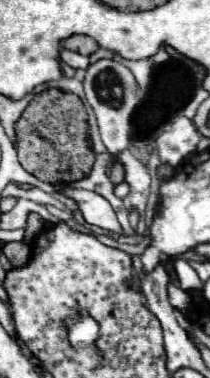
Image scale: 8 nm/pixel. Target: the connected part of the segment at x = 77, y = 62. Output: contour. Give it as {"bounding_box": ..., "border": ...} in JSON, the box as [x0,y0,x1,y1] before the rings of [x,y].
{"bounding_box":[60,49,90,69],"border":[[[62,49],[60,51],[60,59],[64,63],[68,63],[70,67],[74,67],[74,69],[88,69],[88,65],[90,65],[90,61],[88,61],[86,55],[80,55],[80,53],[68,51],[68,49]]]}

